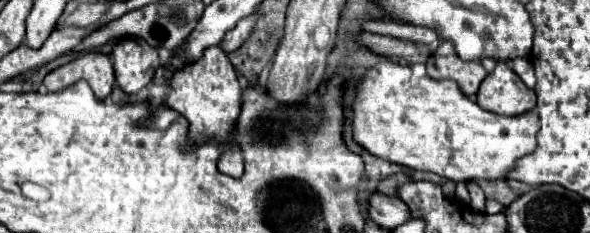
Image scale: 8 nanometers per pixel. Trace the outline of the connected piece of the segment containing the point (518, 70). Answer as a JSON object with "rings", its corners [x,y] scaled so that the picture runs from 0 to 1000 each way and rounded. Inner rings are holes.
{"rings":[[[871,253],[871,262],[864,262],[861,270],[864,288],[868,288],[868,305],[895,365],[895,373],[905,373],[905,356],[908,356],[908,330],[905,330],[905,288],[898,279],[898,262],[895,253]]]}

